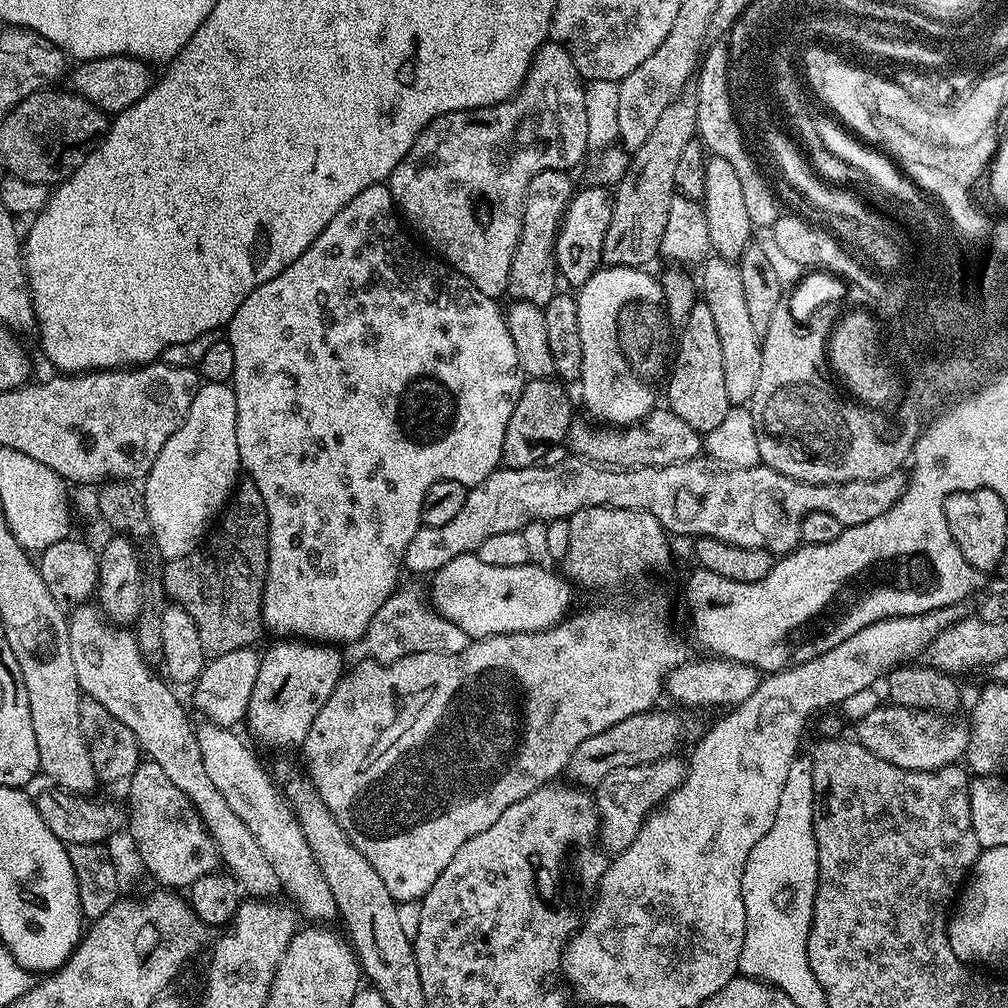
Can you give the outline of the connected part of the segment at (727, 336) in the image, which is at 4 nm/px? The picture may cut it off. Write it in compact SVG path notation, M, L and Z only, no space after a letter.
M712 254L703 261L702 267L704 269L698 275L702 285L702 302L710 306L710 314L714 314L714 327L718 330L718 342L722 345L726 398L729 405L744 406L751 401L754 389L758 387L758 377L762 371L762 338L754 330L750 319L739 263Z

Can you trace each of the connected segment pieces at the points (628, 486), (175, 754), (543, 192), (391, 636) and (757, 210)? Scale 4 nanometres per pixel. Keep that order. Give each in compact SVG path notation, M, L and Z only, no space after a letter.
M704 454L693 460L661 468L617 468L583 458L571 459L560 460L549 468L497 468L482 483L469 487L466 506L462 506L462 511L451 522L446 522L446 526L421 526L416 531L414 538L410 538L410 546L406 546L404 568L427 577L446 566L446 562L454 562L454 558L475 553L476 548L482 546L486 538L490 538L490 534L510 534L521 531L533 522L563 520L573 516L578 510L594 506L642 510L646 514L654 514L654 518L658 518L661 526L673 537L725 540L734 546L764 548L773 554L787 554L801 547L800 531L802 518L806 518L806 514L825 512L834 514L834 518L838 518L838 514L874 514L874 498L882 501L882 478L841 484L807 484L763 466L725 468L715 460L709 460Z
M92 602L71 609L68 629L70 655L74 658L74 671L78 673L81 693L89 700L102 702L102 706L122 722L122 726L130 726L143 755L162 766L162 774L166 774L166 778L170 778L170 782L190 798L200 821L216 844L223 865L228 866L227 871L236 877L241 889L252 898L275 897L275 892L281 891L278 874L274 874L270 862L266 862L254 834L250 834L242 818L230 810L218 786L210 782L210 774L206 774L206 766L202 763L202 750L198 750L196 728L188 721L187 710L171 692L173 689L152 673L155 671L139 652L135 635L125 627L113 624Z
M542 170L542 174L534 174L534 178L530 178L530 186L526 186L526 198L522 206L522 234L518 238L518 250L514 250L514 262L510 262L507 295L512 300L530 302L543 308L550 298L556 296L556 235L560 233L560 221L574 195L572 180L568 175L564 170Z
M404 582L386 598L386 602L382 602L382 606L378 606L378 614L374 614L366 630L362 647L379 664L393 664L410 654L458 654L466 650L469 642L466 630L438 615L426 595L425 585L423 588L420 584Z
M724 42L709 43L698 64L700 85L694 89L698 106L696 131L709 153L713 148L720 148L720 152L724 152L724 156L728 156L726 162L730 162L730 166L734 166L734 170L738 174L738 182L742 182L742 194L746 194L746 210L750 210L753 225L757 229L768 230L776 223L774 214L782 214L782 204L778 202L780 200L777 193L770 187L763 171L758 176L752 176L752 167L757 164L755 161L748 164L748 159L752 156L744 150L740 152L740 148L736 148L736 144L732 144L732 136L720 136L720 128L732 128L732 124L728 124L728 108L733 104L732 98L724 100L724 88L728 85L728 66L729 45Z

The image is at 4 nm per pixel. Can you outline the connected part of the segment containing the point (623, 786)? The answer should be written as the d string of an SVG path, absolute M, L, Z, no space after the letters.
M669 758L667 760L655 760L652 764L642 766L626 766L622 770L614 770L614 774L609 774L602 778L602 782L594 789L594 799L596 801L596 813L600 815L599 841L609 853L619 854L626 846L634 840L640 827L645 820L668 799L669 794L684 781L686 775L685 761L680 758Z

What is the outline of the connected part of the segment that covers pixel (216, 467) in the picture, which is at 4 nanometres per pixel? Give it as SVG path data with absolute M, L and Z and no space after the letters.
M201 383L200 389L194 394L194 402L190 402L190 410L182 426L170 434L170 442L162 446L150 474L142 481L146 514L150 514L153 536L165 561L190 554L209 535L214 521L225 511L241 476L234 390L228 384Z

